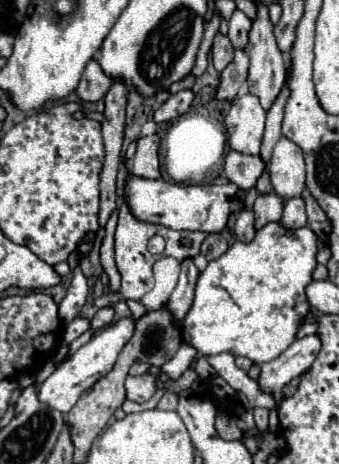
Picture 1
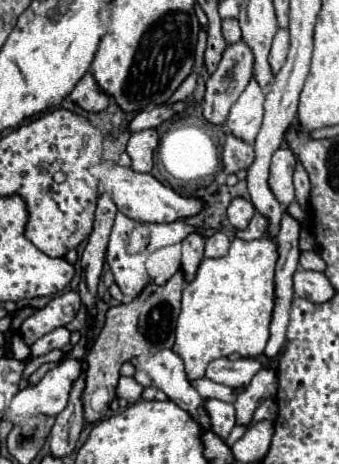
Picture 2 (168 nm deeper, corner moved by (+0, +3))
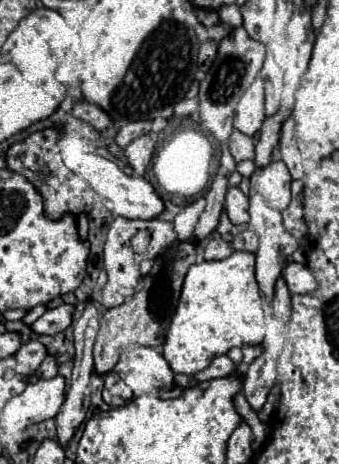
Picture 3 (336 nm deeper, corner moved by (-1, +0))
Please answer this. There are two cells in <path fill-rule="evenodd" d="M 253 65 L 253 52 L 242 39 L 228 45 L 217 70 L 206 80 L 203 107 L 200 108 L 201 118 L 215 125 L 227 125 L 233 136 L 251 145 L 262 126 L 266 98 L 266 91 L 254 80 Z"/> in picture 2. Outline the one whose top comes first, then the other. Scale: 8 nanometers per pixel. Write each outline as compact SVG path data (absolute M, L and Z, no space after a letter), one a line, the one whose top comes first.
M242 39L239 42L235 42L235 44L227 46L217 70L210 74L209 79L206 80L205 96L202 99L203 107L200 108L200 111L203 112L200 115L201 118L215 125L223 125L225 123L231 106L241 96L245 87L248 86L248 82L254 79L253 65L253 52Z
M254 79L248 82L241 96L231 106L225 125L233 136L247 144L255 143L262 126L266 91Z

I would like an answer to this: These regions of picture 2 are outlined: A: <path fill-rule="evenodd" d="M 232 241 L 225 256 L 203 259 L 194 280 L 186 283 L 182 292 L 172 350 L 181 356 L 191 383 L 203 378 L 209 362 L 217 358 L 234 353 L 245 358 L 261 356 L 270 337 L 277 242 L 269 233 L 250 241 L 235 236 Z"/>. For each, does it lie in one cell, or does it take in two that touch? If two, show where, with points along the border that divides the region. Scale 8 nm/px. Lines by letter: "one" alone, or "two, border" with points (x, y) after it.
A: one

